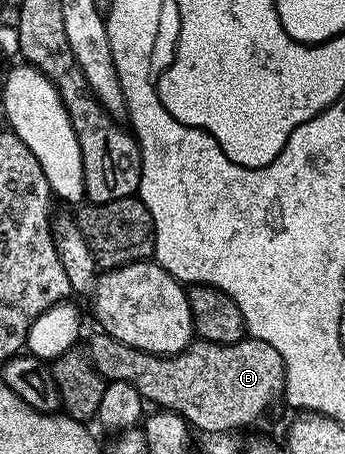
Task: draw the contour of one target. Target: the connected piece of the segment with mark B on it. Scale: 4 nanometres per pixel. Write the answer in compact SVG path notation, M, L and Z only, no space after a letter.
M96 331L86 346L88 357L94 368L100 372L105 382L125 381L136 386L138 395L143 397L149 406L169 409L171 413L181 413L193 430L201 429L208 435L228 435L232 429L243 425L252 425L268 409L272 400L279 398L284 391L284 364L282 355L270 347L270 343L245 339L235 341L233 345L223 345L213 341L193 340L192 344L180 353L168 357L159 357L157 353L147 353L130 347L110 334Z

